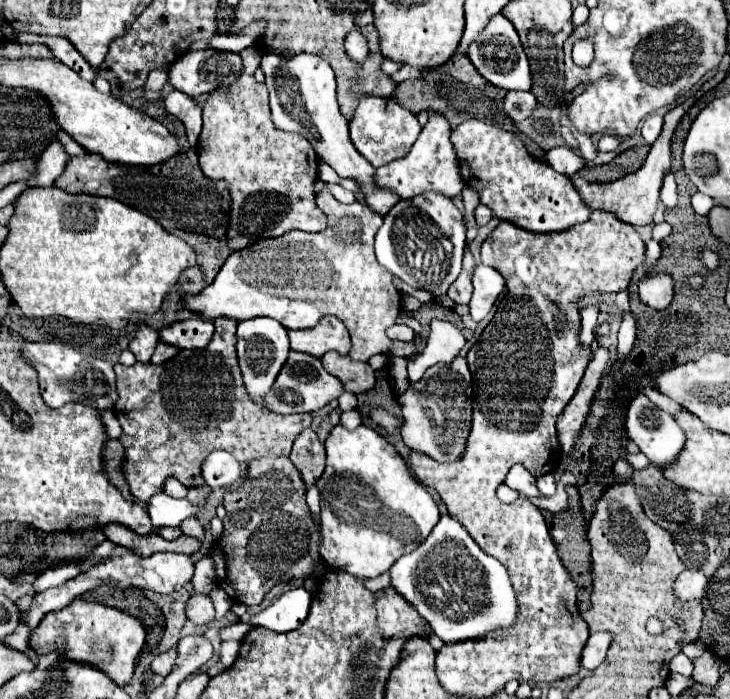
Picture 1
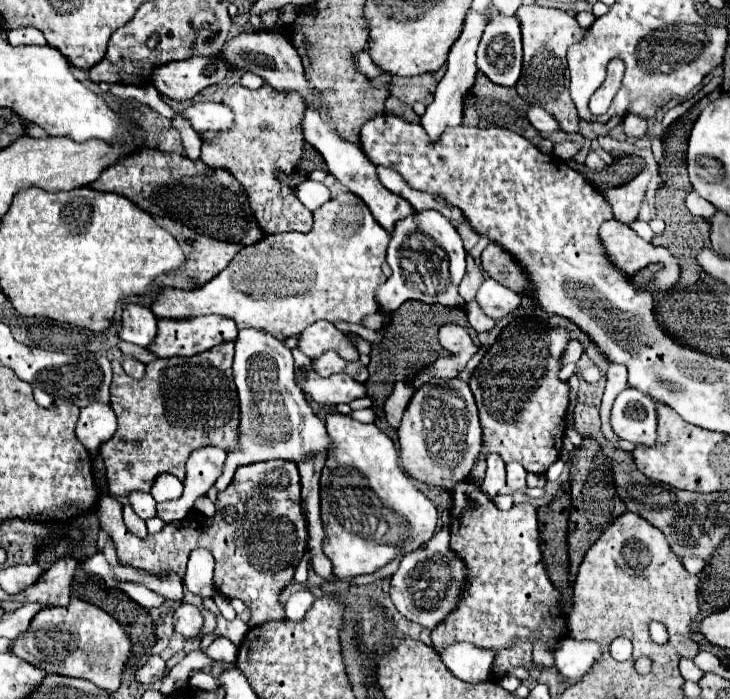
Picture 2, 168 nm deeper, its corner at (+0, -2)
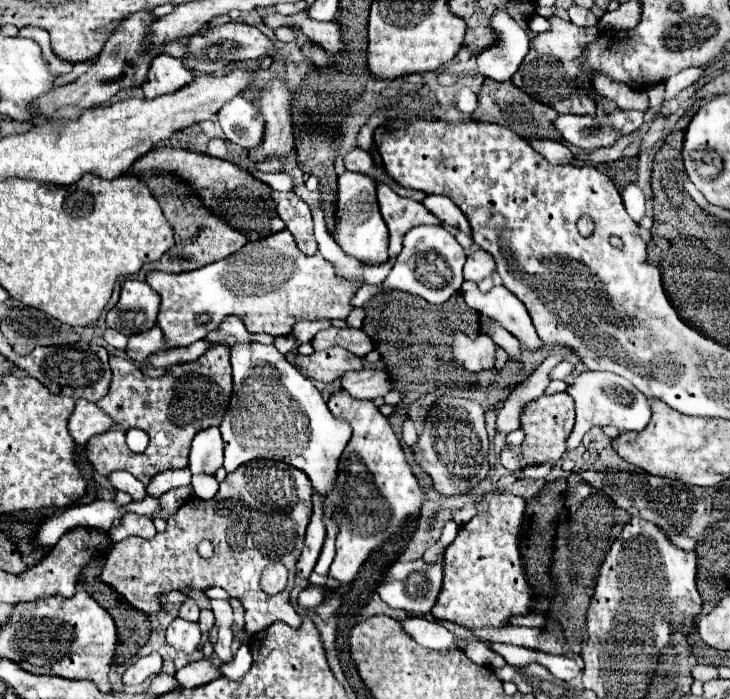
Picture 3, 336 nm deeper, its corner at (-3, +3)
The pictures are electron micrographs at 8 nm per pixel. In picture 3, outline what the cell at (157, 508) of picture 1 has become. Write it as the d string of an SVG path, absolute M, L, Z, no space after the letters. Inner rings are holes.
M113 471L107 475L109 483L117 489L117 491L125 491L133 497L133 501L141 501L143 497L147 497L145 493L145 485L139 483L131 473L127 471Z

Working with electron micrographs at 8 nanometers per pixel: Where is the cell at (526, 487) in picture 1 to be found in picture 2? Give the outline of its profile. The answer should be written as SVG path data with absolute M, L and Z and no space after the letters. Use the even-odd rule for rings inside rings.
M510 462L506 466L506 484L510 490L526 490L526 470L518 462Z

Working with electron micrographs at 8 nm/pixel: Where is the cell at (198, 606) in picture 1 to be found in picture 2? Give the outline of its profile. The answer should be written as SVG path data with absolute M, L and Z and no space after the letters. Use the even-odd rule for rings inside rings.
M182 602L174 612L174 630L180 632L182 636L194 638L200 634L202 626L204 626L204 616L198 606Z

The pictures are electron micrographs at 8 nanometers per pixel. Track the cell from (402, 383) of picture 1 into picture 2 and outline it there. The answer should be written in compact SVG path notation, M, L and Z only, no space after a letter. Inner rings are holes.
M398 380L398 382L394 384L394 390L392 390L392 394L388 396L388 400L386 400L386 404L384 404L386 418L388 418L388 424L390 424L392 428L398 428L398 426L400 426L400 418L402 418L404 408L406 408L406 404L408 404L408 400L410 400L410 396L412 396L414 390L416 390L416 388L414 388L412 382Z

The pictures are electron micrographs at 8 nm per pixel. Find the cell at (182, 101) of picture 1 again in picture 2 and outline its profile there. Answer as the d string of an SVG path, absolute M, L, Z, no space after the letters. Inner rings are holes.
M200 102L190 104L184 112L184 118L190 122L194 132L216 132L232 126L232 112L224 104L212 104L212 102Z

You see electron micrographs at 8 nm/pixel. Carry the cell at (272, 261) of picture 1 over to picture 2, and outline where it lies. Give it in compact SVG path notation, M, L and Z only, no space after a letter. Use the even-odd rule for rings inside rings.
M342 192L324 206L318 208L314 218L314 228L308 234L286 232L264 236L252 246L244 246L218 276L214 276L208 284L196 290L176 290L164 288L156 302L152 304L152 312L158 318L188 318L188 316L204 316L204 314L222 314L236 322L238 328L264 328L274 336L288 338L298 336L306 326L316 320L344 320L348 324L360 324L370 314L380 310L376 300L376 290L386 282L382 274L384 252L388 246L390 234L372 218L368 206L354 196L352 192Z

